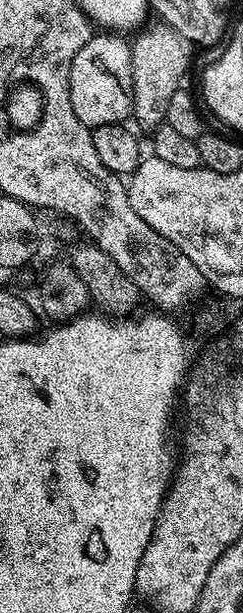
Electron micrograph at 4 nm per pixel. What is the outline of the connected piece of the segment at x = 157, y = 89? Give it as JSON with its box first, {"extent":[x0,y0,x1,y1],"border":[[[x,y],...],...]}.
{"extent":[131,20,194,128],"border":[[[164,20],[154,21],[136,31],[131,42],[131,64],[133,65],[133,112],[141,126],[156,128],[165,121],[167,106],[171,96],[182,89],[185,73],[193,62],[194,47],[175,28]]]}

